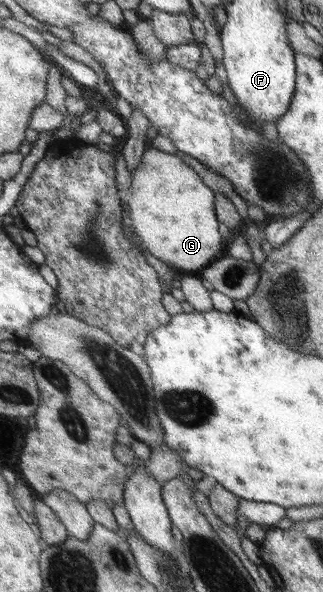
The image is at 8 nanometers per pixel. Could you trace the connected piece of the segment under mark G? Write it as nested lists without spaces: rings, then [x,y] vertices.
[[[148,147],[142,155],[140,165],[134,170],[131,183],[130,195],[127,199],[129,227],[156,259],[173,266],[182,274],[197,275],[208,268],[214,259],[218,259],[216,255],[222,251],[222,245],[220,245],[222,235],[218,233],[214,193],[198,179],[198,175],[184,163],[181,156]]]

